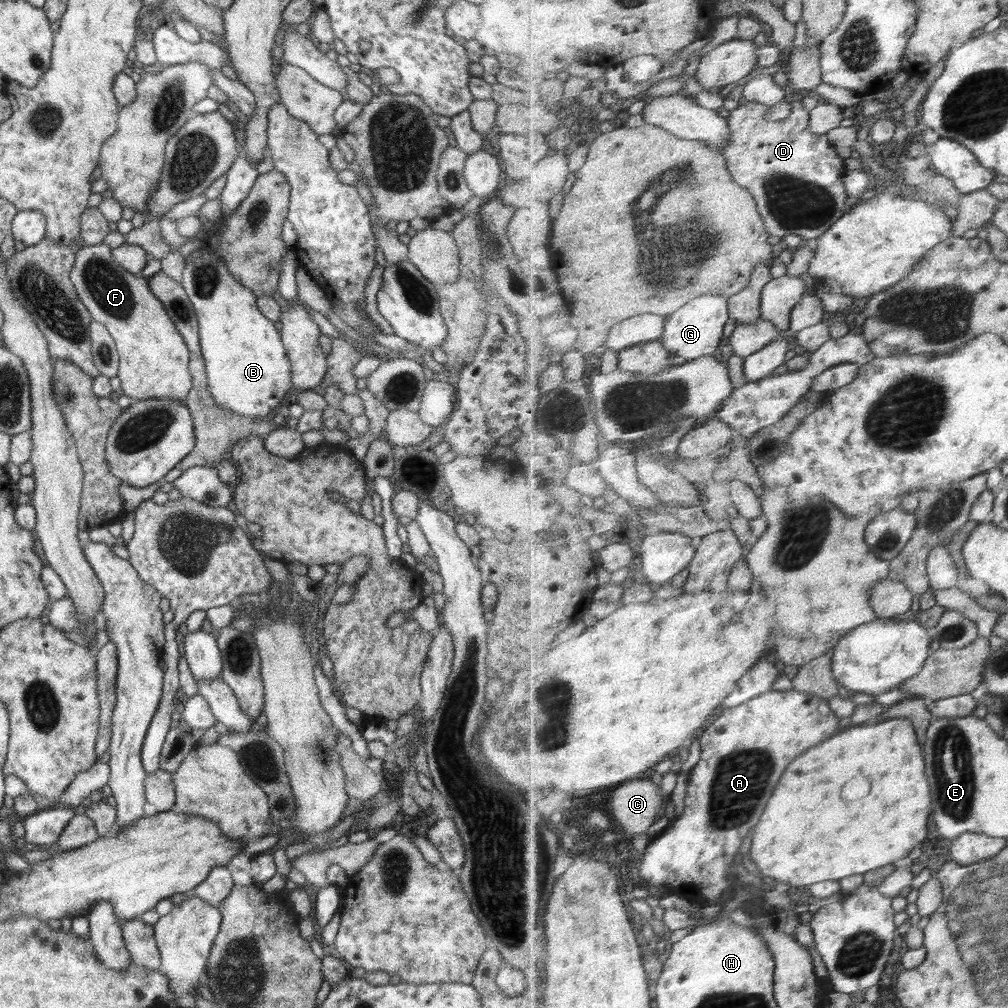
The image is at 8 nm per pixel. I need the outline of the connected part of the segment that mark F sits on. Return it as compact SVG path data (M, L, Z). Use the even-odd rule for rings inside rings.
M103 242L92 246L84 245L76 250L75 254L76 258L69 278L90 316L106 327L115 342L119 355L117 377L122 383L121 389L124 395L136 401L166 398L167 400L184 402L192 387L191 375L189 374L191 352L173 325L172 319L166 313L160 299L150 291L148 278L139 274L133 275L122 268L113 258L111 248Z

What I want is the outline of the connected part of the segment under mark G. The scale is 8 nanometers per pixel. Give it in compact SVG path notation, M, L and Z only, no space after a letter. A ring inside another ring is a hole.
M706 293L669 316L666 332L661 341L670 352L676 352L676 356L684 357L687 362L704 356L714 356L725 341L725 330L731 317L731 303L728 297Z

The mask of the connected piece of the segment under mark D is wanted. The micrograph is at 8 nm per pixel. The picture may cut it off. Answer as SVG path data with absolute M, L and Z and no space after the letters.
M802 100L794 101L792 107L792 116L780 122L766 120L770 106L756 101L747 101L734 109L728 117L732 140L723 153L736 182L750 189L758 201L768 232L782 238L788 234L799 234L805 244L812 244L847 214L846 206L851 194L842 180L846 176L846 159L838 156L838 150L828 134L814 134L810 130L810 110L804 108Z

